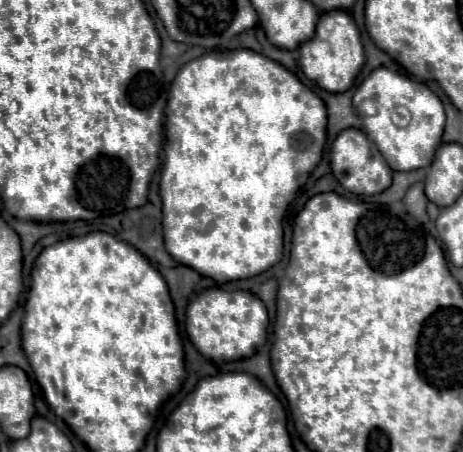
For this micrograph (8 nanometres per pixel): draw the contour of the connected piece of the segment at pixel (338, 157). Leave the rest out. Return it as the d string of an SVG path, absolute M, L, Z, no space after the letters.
M346 129L336 137L330 151L330 169L340 185L354 195L376 195L392 185L392 169L382 159L374 143L370 143L368 135L360 129Z

